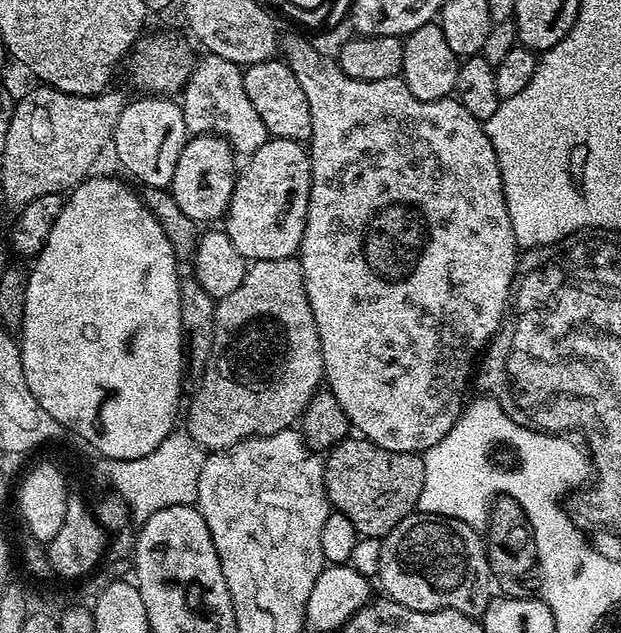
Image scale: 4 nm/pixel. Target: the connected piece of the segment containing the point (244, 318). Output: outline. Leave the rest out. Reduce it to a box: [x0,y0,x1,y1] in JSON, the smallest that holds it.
[187,256,323,452]

